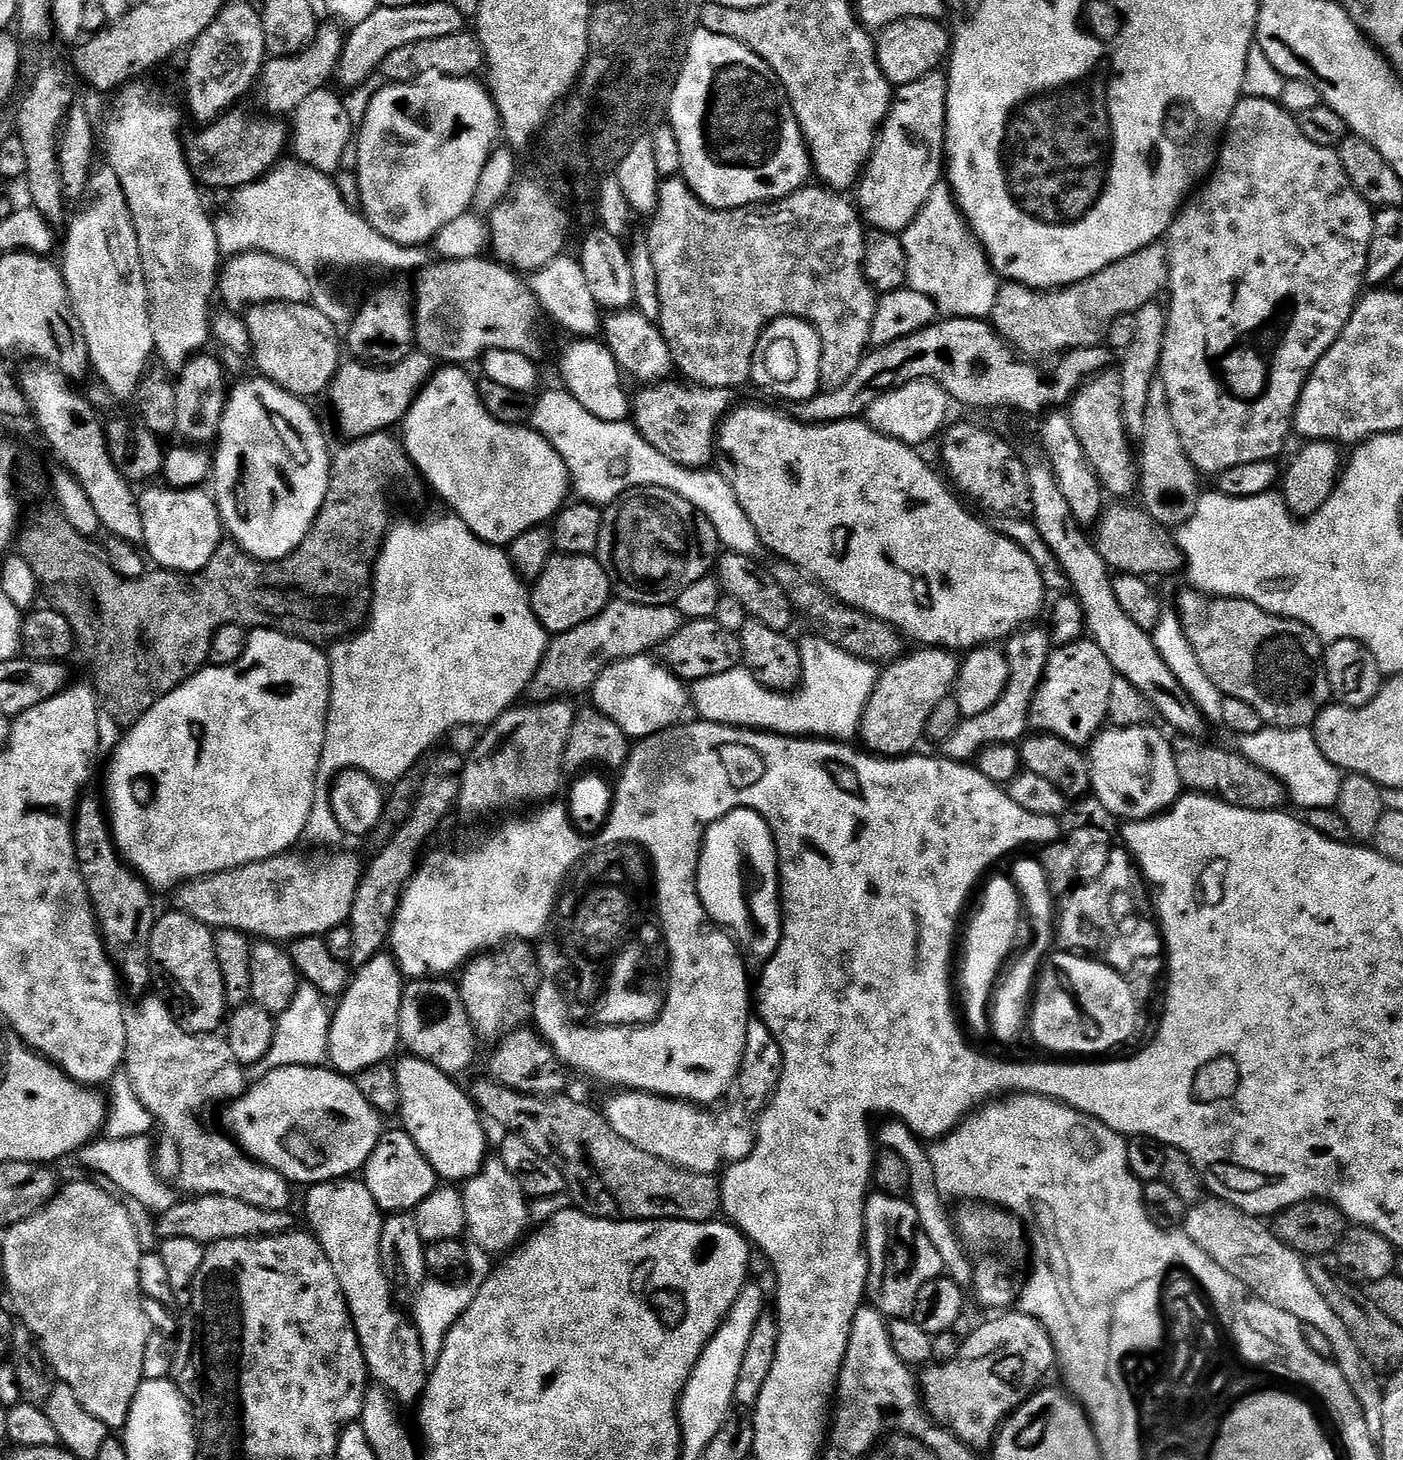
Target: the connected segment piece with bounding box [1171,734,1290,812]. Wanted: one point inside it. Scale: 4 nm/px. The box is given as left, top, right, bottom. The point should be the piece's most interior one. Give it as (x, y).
(1204, 768)

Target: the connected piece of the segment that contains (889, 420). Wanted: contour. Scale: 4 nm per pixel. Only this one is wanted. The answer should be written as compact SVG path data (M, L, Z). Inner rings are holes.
M911 380L901 388L891 388L889 392L876 396L868 407L866 422L871 428L876 428L903 444L921 446L936 435L936 439L941 435L945 427L944 419L948 416L948 404L950 405L948 393L935 380Z

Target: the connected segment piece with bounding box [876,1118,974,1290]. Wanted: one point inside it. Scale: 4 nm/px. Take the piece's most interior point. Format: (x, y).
(894, 1134)

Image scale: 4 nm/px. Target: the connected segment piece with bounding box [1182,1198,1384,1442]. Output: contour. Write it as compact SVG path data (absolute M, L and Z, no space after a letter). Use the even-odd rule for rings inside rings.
M1205 1198L1187 1209L1182 1230L1209 1258L1218 1262L1222 1270L1244 1283L1253 1296L1270 1302L1270 1306L1278 1306L1278 1310L1286 1310L1286 1314L1294 1314L1294 1318L1298 1318L1301 1324L1315 1325L1327 1337L1332 1347L1331 1359L1342 1370L1346 1382L1350 1382L1350 1390L1354 1390L1354 1398L1358 1398L1358 1406L1362 1406L1366 1426L1372 1437L1379 1442L1382 1438L1384 1384L1376 1377L1379 1376L1377 1369L1369 1364L1362 1350L1358 1350L1342 1318L1334 1314L1330 1302L1326 1302L1318 1286L1314 1286L1314 1278L1310 1278L1305 1257L1282 1243L1275 1231L1264 1224L1267 1223L1261 1217L1243 1212L1228 1200Z

